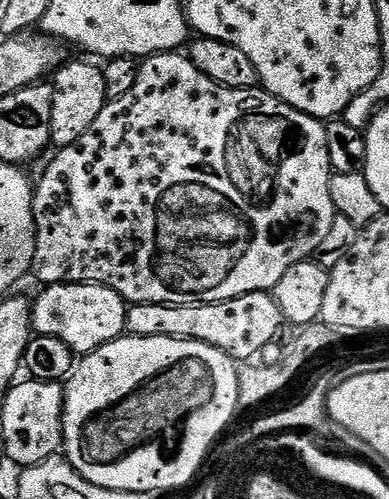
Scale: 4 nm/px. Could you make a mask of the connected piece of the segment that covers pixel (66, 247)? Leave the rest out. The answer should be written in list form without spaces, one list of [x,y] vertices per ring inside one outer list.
[[[158,52],[156,56],[146,57],[139,64],[139,73],[137,74],[137,83],[133,85],[133,90],[129,94],[124,94],[122,98],[108,100],[107,105],[97,114],[93,121],[93,126],[73,142],[73,146],[65,146],[54,153],[56,156],[47,164],[47,169],[43,172],[43,177],[37,180],[33,191],[33,214],[35,215],[35,262],[33,265],[33,276],[40,280],[40,285],[50,286],[52,284],[100,284],[106,288],[112,288],[113,291],[126,300],[128,305],[133,304],[220,304],[233,298],[241,298],[245,294],[254,292],[271,292],[285,278],[285,274],[293,266],[297,266],[305,259],[314,257],[317,246],[321,246],[321,238],[329,234],[329,229],[333,226],[333,218],[337,215],[336,208],[333,204],[332,195],[330,194],[329,184],[333,175],[331,163],[329,162],[329,150],[325,147],[325,124],[322,120],[305,114],[301,110],[291,108],[288,104],[283,103],[278,96],[272,96],[270,92],[262,87],[254,88],[226,88],[201,74],[197,66],[193,66],[190,55],[174,52]]]

